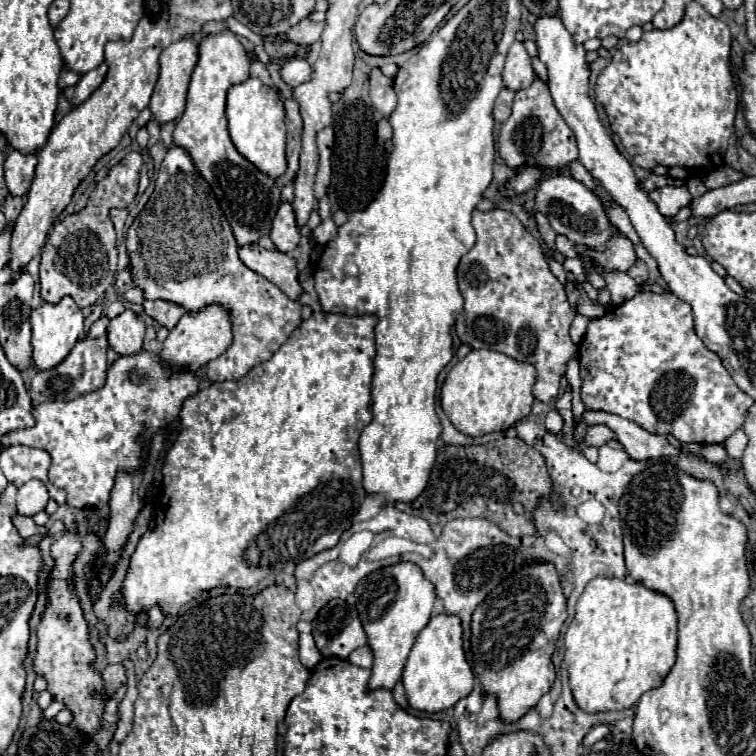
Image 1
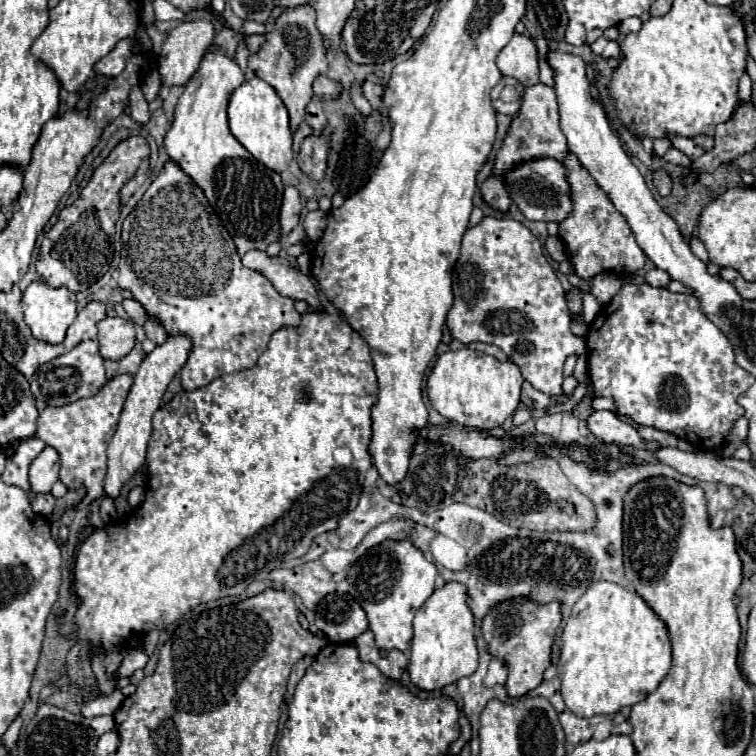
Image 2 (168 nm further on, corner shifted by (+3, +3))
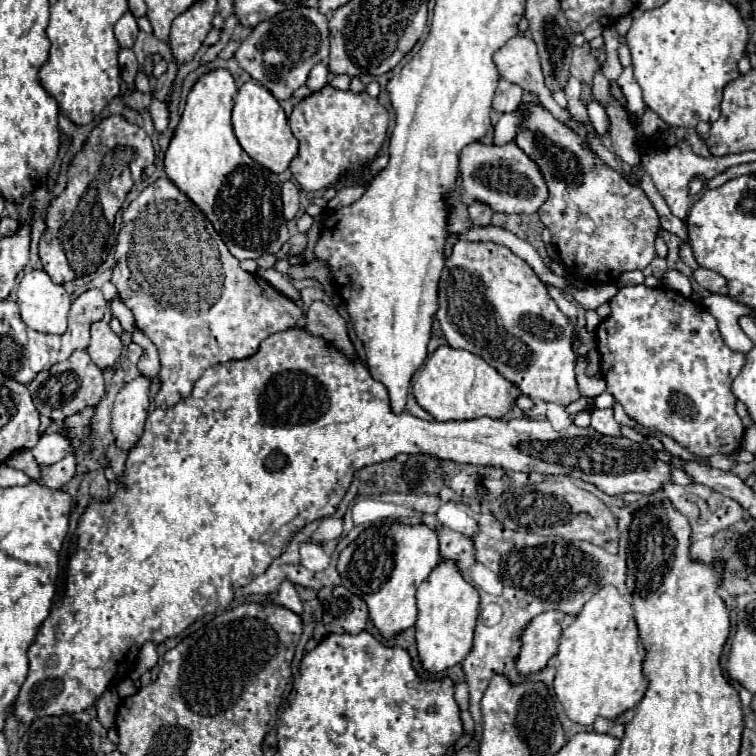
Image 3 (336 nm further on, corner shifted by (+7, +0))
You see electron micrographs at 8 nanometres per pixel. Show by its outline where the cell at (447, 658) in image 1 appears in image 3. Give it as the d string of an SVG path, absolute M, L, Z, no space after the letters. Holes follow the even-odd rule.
M441 562L431 576L417 588L417 652L421 666L429 674L445 672L461 664L473 648L475 620L479 614L479 594L463 580L453 562Z

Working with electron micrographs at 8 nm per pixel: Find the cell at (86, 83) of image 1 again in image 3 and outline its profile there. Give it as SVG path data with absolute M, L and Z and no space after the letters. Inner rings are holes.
M127 12L117 24L115 24L115 38L119 42L119 48L133 48L135 40L137 40L137 24L135 24L135 16L131 12Z

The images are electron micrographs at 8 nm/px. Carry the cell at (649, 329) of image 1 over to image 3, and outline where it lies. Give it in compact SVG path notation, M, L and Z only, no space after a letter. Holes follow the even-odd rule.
M639 284L619 288L609 304L611 314L595 328L595 340L607 392L625 408L625 414L647 428L667 434L697 456L737 452L745 430L735 412L737 400L731 394L731 384L745 366L745 354L731 350L723 342L715 316L701 302L695 304L691 298L665 286L647 288Z

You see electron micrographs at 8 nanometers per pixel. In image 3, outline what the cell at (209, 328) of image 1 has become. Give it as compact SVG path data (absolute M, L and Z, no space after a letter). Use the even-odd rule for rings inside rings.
M141 374L135 380L127 382L115 398L111 412L113 416L111 432L115 436L117 448L121 448L125 454L131 452L143 436L151 404L149 388L151 388L151 378Z

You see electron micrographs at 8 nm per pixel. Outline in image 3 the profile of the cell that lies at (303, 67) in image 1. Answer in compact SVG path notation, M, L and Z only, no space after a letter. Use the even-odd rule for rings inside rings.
M317 64L317 66L313 68L313 72L309 74L307 88L309 88L311 92L317 92L317 90L321 90L321 88L325 86L325 82L327 82L327 68L325 68L325 64Z

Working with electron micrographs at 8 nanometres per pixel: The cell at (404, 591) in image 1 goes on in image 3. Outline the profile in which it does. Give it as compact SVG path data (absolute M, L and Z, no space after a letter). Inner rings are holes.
M377 524L367 528L353 544L341 550L337 570L341 574L341 586L365 600L371 622L381 636L389 640L415 624L415 592L437 564L439 548L435 530L423 524Z

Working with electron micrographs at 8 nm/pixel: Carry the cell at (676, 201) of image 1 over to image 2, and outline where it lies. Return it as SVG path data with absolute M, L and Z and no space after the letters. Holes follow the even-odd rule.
M657 169L657 171L653 173L653 183L655 183L655 187L659 189L659 193L661 193L661 195L669 195L669 193L671 193L673 179L671 179L671 175L669 175L667 171Z

